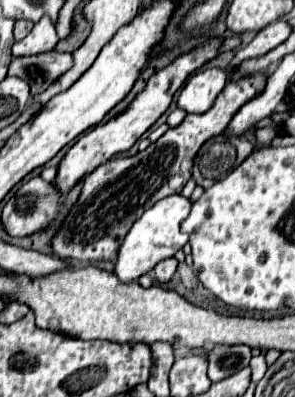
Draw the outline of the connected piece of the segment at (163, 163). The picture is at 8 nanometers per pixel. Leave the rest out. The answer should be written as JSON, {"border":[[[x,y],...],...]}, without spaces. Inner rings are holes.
{"border":[[[254,73],[240,81],[226,83],[208,113],[188,113],[182,121],[184,125],[168,129],[156,143],[150,143],[144,151],[136,153],[134,157],[110,159],[108,163],[92,171],[82,181],[78,201],[72,205],[58,233],[50,241],[52,253],[60,259],[116,261],[116,253],[132,223],[156,201],[182,191],[186,181],[192,177],[192,161],[202,143],[214,135],[220,135],[232,115],[264,89],[264,83],[266,73]]]}

